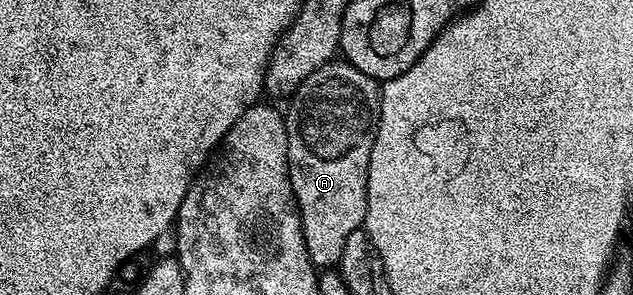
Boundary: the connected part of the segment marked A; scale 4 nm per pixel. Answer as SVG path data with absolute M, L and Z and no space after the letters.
M333 60L322 64L322 68L318 68L318 72L310 72L310 76L306 76L306 80L302 80L300 87L291 94L288 104L288 110L286 109L286 117L284 119L284 127L288 133L288 171L292 181L292 191L296 197L296 206L300 209L300 223L302 224L302 232L306 240L306 252L310 256L313 266L317 268L332 268L339 263L342 256L342 248L346 248L346 239L350 237L350 232L361 229L364 224L368 169L370 168L370 148L374 148L376 129L380 123L380 86L377 79L366 76L358 68L354 68L351 62L347 60Z

